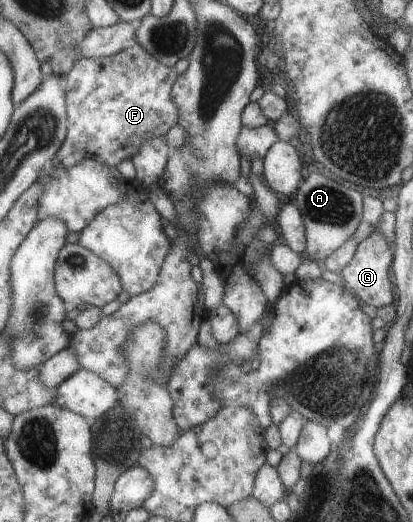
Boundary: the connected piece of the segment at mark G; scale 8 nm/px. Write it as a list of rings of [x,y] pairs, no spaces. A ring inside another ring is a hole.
[[[374,227],[373,231],[356,245],[349,264],[338,271],[340,277],[345,280],[344,288],[350,290],[360,304],[372,305],[377,309],[392,304],[392,300],[395,299],[396,295],[390,284],[390,278],[388,278],[388,268],[393,259],[392,246],[393,244],[386,242],[382,233]]]

